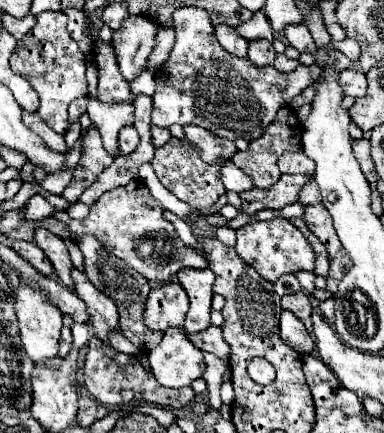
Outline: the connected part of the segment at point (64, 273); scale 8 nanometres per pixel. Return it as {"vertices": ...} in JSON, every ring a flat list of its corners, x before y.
{"vertices":[[38,228,36,234,34,234,34,242,36,242,36,246,40,246,40,248,46,252,46,256,48,256,48,260,52,262,54,272,56,272,56,276,60,278,60,282,62,282,66,288,74,290,74,282,72,282,72,276,70,276,70,272,72,272,74,266,72,266,72,260,70,260,70,256,68,256,68,250,66,250,64,240,60,240,58,236,50,234,50,232,44,230,44,228]]}

